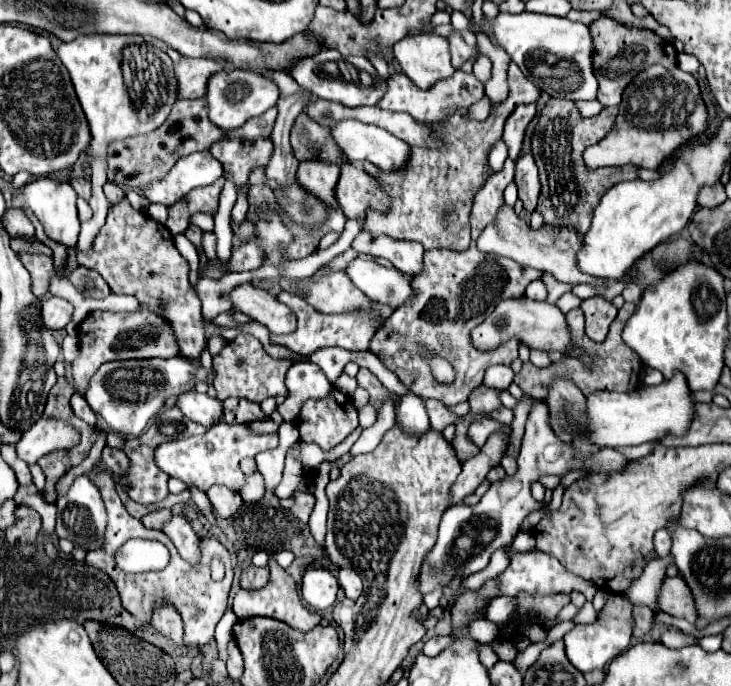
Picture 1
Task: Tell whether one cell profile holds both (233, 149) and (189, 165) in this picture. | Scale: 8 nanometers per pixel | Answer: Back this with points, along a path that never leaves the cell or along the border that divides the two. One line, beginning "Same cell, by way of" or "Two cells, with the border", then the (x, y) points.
Two cells, with the border (209, 150), (212, 153), (212, 156), (214, 156), (216, 160), (219, 160), (222, 163), (222, 166), (224, 166), (223, 176)

